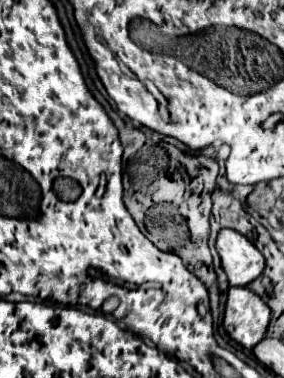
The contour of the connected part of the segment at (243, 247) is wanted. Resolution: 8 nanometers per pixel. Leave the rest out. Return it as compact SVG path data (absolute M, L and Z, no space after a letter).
M220 230L216 250L222 258L222 268L230 286L246 286L264 270L264 256L260 250L236 230Z

